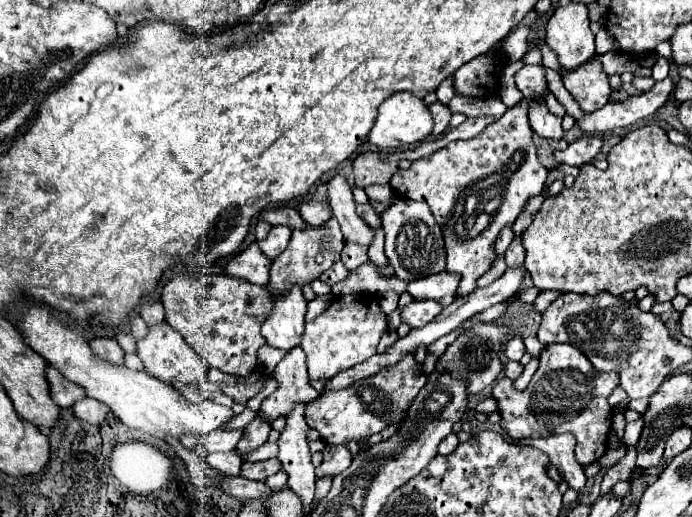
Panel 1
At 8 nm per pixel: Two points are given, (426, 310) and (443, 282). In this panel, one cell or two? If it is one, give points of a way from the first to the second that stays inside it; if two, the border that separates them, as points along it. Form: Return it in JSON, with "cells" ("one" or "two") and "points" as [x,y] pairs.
{"cells":"two","points":[[415,300],[434,300],[438,303],[441,303],[444,307]]}

